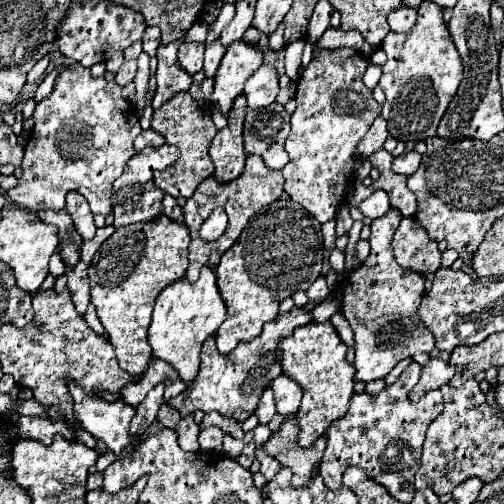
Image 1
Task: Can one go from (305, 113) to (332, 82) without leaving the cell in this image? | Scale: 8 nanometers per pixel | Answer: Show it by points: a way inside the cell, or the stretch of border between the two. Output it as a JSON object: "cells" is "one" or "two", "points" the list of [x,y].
{"cells":"one","points":[[323,100]]}

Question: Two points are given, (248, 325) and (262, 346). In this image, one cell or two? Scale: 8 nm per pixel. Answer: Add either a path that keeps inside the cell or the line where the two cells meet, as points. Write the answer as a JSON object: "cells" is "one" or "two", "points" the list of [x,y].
{"cells":"two","points":[[219,353],[228,355],[241,343],[248,343],[260,337],[264,326],[268,322],[274,321],[278,315]]}

